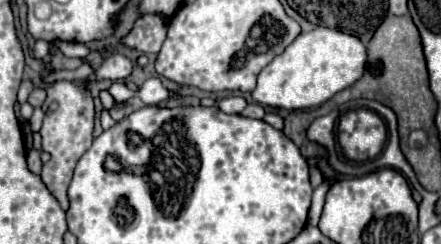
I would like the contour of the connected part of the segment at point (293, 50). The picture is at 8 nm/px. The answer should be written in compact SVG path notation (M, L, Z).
M318 26L308 34L300 34L280 56L276 56L260 74L252 98L258 104L302 110L314 108L330 100L340 90L352 86L364 72L366 48L350 34Z

